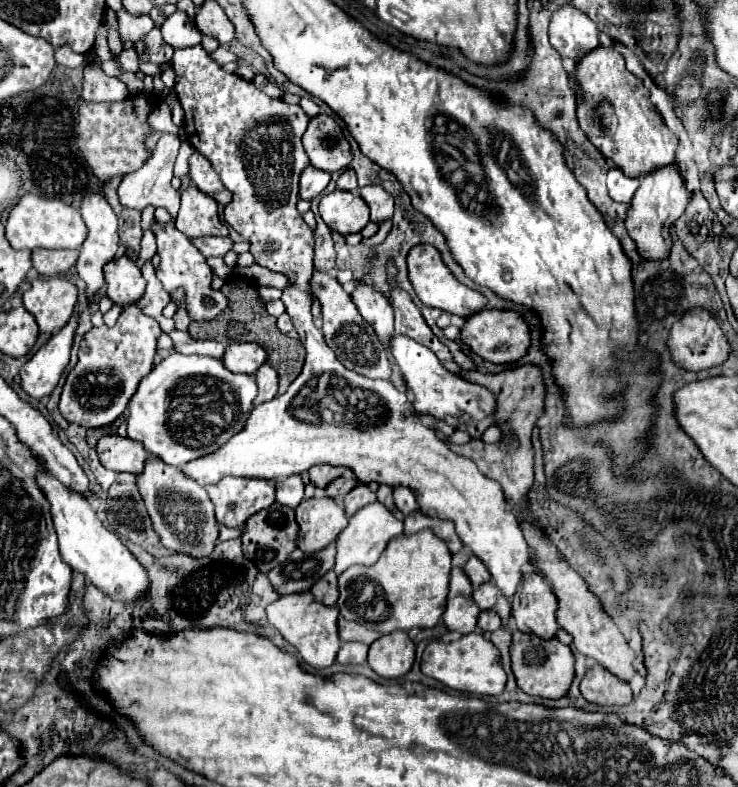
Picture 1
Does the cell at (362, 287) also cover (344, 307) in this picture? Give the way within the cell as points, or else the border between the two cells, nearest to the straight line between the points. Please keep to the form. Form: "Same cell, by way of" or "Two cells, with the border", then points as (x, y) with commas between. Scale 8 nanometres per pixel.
Two cells, with the border (351, 294), (353, 303), (357, 306), (363, 319), (369, 322), (381, 343), (389, 349)

